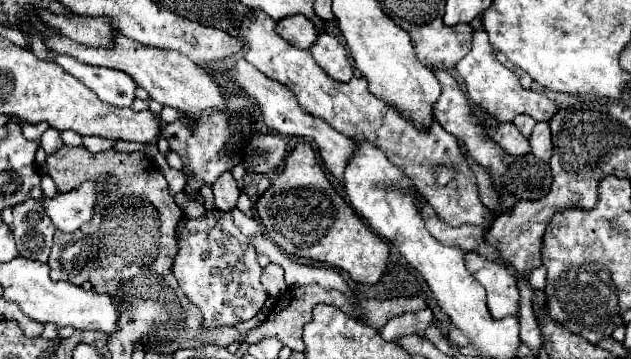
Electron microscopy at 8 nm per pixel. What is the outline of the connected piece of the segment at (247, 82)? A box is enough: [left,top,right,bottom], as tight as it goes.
[232,60,356,186]

